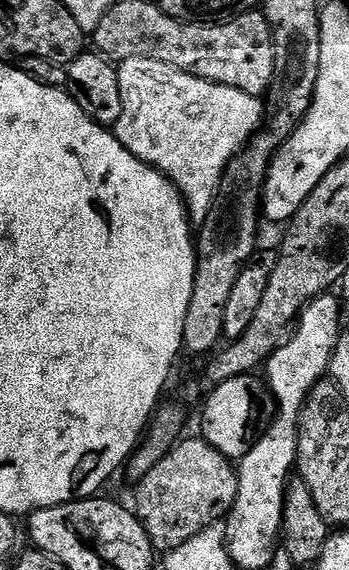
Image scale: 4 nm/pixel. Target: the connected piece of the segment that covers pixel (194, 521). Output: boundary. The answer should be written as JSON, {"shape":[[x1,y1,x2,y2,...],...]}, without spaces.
{"shape":[[196,439,196,441,180,440,175,448,145,475,143,481,138,482,139,494,135,497,134,512,139,522,145,527,151,544,159,551,170,551,181,547,193,535,208,529,210,525,222,522,230,514,237,499,237,487,239,486,239,474,236,466,221,451,217,451,208,441]]}

